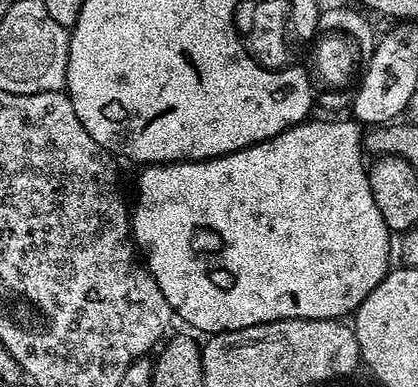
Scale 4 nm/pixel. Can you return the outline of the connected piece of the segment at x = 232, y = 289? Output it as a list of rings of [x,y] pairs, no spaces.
[[[310,118],[303,124],[297,124],[294,128],[289,128],[285,132],[279,133],[278,136],[271,137],[270,140],[264,140],[258,144],[252,144],[249,148],[244,148],[238,152],[232,152],[226,156],[216,156],[210,160],[183,160],[176,164],[151,164],[140,169],[141,177],[137,180],[137,208],[131,212],[131,239],[138,249],[143,253],[144,263],[147,265],[149,272],[155,278],[159,290],[163,290],[163,298],[167,298],[169,307],[173,309],[176,319],[182,320],[185,324],[190,324],[193,328],[198,328],[204,334],[212,334],[225,331],[238,331],[243,327],[251,327],[256,324],[273,323],[276,320],[283,319],[327,319],[335,320],[338,318],[348,317],[356,313],[358,306],[383,282],[383,278],[390,272],[391,263],[389,264],[389,239],[391,233],[387,222],[383,222],[383,214],[379,214],[379,206],[375,206],[375,198],[371,194],[369,185],[369,173],[367,171],[367,160],[363,155],[363,131],[353,120],[316,120]]]

